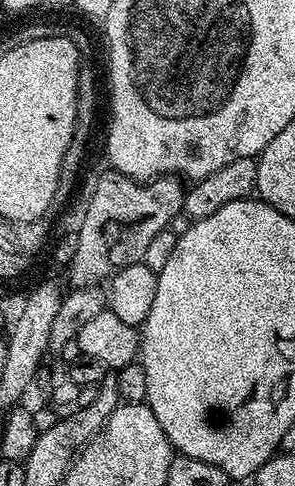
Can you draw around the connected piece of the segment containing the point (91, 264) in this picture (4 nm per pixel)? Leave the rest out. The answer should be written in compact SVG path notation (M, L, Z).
M116 171L108 172L94 183L93 194L81 217L81 226L75 229L78 247L67 265L74 286L104 282L124 265L144 262L153 240L177 216L182 216L185 207L186 186L176 175L154 177L152 181L142 183Z

